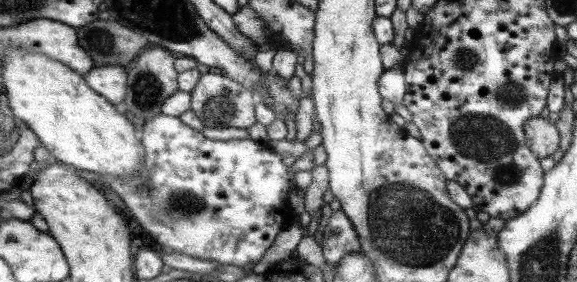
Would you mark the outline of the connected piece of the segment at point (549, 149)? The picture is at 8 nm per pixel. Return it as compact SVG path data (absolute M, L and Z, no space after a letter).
M541 116L531 117L525 125L525 131L529 147L541 159L552 156L560 147L559 129L551 120Z

